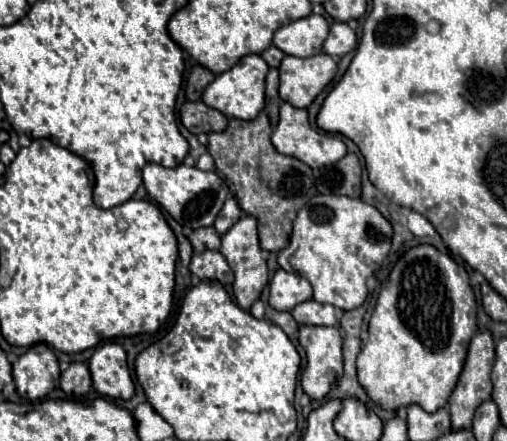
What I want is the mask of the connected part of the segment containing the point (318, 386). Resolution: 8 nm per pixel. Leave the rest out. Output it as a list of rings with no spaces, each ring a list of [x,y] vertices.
[[[301,325],[299,345],[307,355],[307,365],[301,373],[301,387],[311,399],[323,399],[343,373],[339,329]]]

